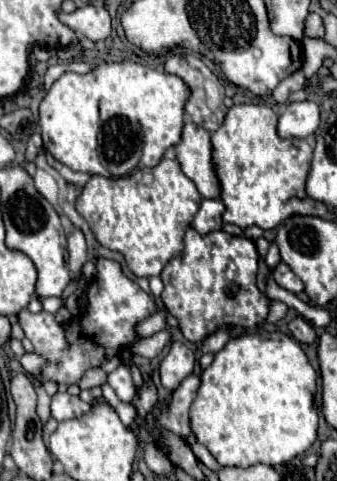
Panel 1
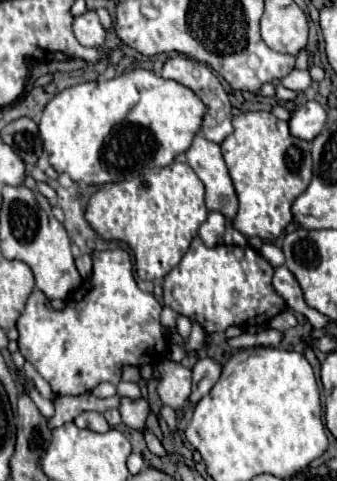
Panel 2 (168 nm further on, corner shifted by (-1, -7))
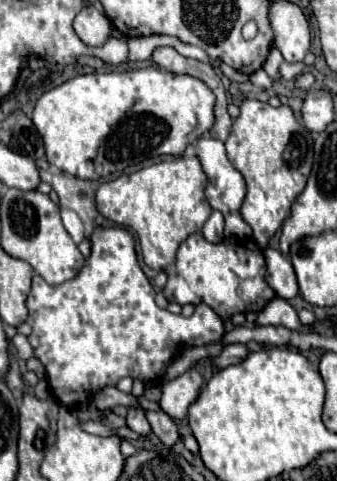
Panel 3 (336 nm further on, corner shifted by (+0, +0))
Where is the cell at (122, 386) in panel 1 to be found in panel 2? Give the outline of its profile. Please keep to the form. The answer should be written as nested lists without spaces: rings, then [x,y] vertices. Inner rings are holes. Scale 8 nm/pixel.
[[[120,397],[120,415],[128,427],[142,431],[144,423],[146,423],[146,415],[148,415],[148,401],[142,397],[140,399]]]

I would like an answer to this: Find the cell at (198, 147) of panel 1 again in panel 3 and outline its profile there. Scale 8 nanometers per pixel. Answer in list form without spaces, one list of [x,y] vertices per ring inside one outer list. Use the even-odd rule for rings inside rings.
[[[201,136],[197,140],[197,156],[201,160],[201,166],[209,178],[207,182],[207,188],[205,188],[205,196],[211,204],[213,210],[219,210],[223,212],[225,216],[225,236],[239,236],[239,238],[249,238],[251,236],[251,228],[247,222],[243,222],[241,218],[241,204],[243,204],[243,198],[245,198],[245,180],[241,176],[239,170],[233,168],[233,164],[227,160],[227,152],[225,152],[225,144],[221,140],[215,140],[211,136]]]

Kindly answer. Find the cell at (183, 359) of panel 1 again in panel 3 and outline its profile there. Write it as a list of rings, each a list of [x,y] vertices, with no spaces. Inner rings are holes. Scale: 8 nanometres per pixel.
[[[197,368],[183,372],[181,376],[161,384],[161,400],[159,406],[175,420],[187,416],[187,408],[199,398],[199,390],[203,386],[203,376]]]

